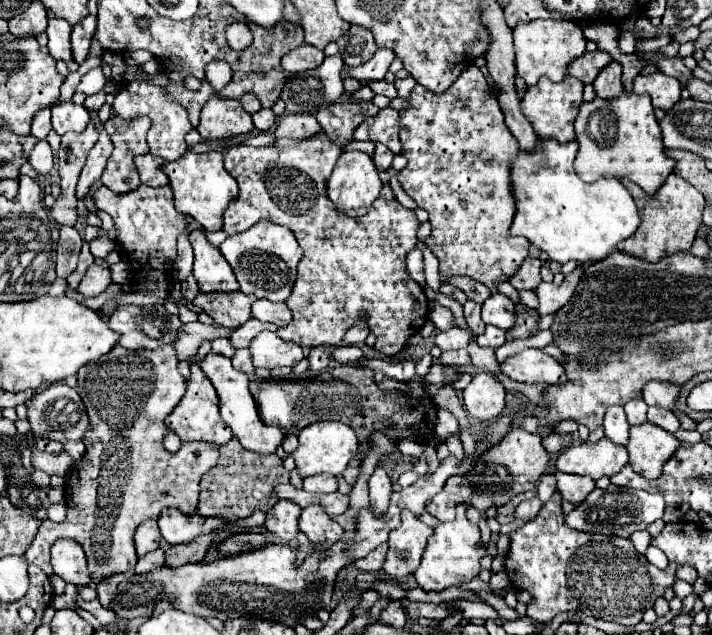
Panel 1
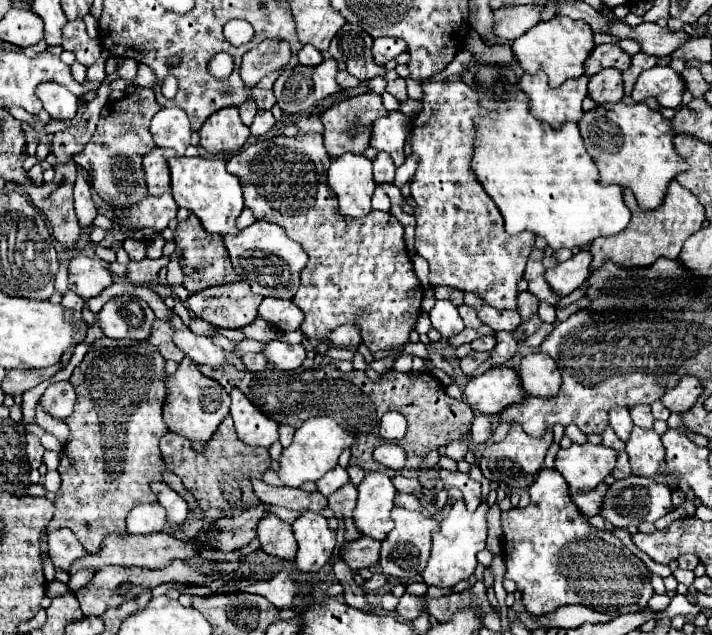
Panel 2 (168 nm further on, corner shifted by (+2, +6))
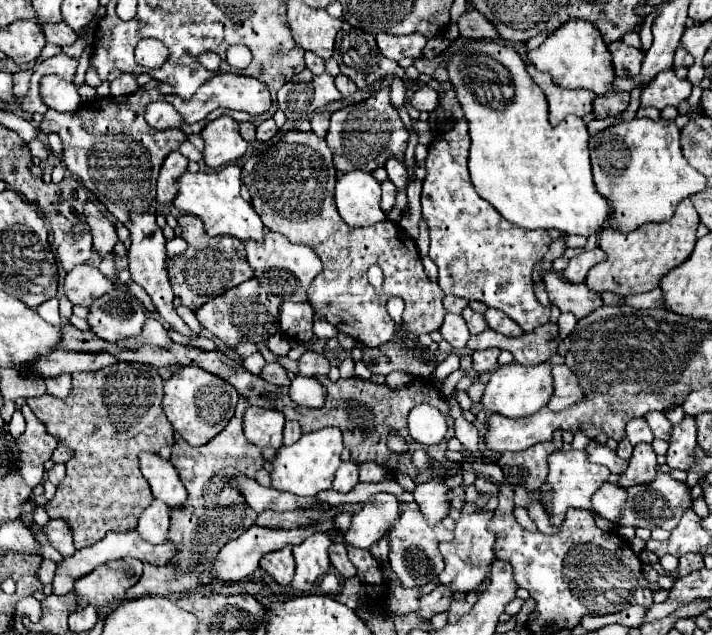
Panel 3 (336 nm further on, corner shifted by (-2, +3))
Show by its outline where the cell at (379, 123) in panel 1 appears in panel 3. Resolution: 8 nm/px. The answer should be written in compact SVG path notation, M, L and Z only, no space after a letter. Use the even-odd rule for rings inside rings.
M390 157L384 167L386 167L386 171L388 171L388 179L390 179L398 189L404 189L404 187L406 187L406 179L408 179L408 173L406 173L404 163L398 161L396 157Z

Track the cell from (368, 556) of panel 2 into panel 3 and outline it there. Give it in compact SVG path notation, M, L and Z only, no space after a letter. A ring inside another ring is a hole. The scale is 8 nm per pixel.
M334 541L330 545L328 553L330 553L330 563L340 571L342 577L354 577L356 575L356 569L354 569L352 561L348 559L348 551L346 551L342 541Z

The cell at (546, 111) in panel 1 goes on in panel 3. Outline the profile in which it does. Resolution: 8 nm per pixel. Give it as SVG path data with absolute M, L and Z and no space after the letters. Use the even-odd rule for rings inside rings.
M528 63L526 67L528 75L534 79L534 83L544 91L546 99L548 99L548 107L550 107L550 125L556 127L562 119L566 119L568 115L576 115L576 117L584 117L588 113L592 113L592 101L594 101L594 93L586 91L586 89L576 89L576 91L568 91L568 89L560 89L556 87L548 73L536 71L534 65Z

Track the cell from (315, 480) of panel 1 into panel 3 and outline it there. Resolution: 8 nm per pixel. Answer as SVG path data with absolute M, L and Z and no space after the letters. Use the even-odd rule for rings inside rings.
M346 461L338 467L332 489L338 493L348 493L358 483L358 467L352 461Z

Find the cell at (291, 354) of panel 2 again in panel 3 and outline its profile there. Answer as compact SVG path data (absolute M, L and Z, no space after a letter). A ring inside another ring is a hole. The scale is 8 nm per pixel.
M306 351L298 359L298 375L320 377L320 375L328 375L328 371L330 371L330 361L322 353Z

